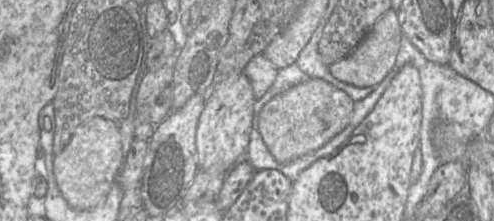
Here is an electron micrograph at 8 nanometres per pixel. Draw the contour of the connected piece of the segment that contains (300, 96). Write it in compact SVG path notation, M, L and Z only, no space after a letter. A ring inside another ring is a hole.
M310 78L273 97L261 110L259 131L279 163L290 162L321 148L349 123L355 107L350 96L329 82Z

